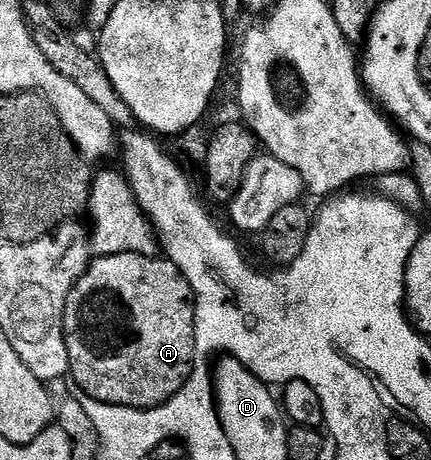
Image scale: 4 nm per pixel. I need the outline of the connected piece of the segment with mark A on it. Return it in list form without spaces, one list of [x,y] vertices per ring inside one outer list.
[[[103,255],[94,257],[86,270],[81,271],[77,283],[71,288],[71,292],[65,301],[65,343],[67,344],[67,356],[69,357],[69,374],[77,381],[77,386],[84,397],[94,398],[100,402],[106,402],[112,406],[129,406],[132,410],[150,410],[163,405],[171,400],[183,388],[193,371],[197,349],[195,348],[195,299],[193,290],[187,284],[187,280],[179,272],[174,262],[164,256],[148,258],[145,255]]]

